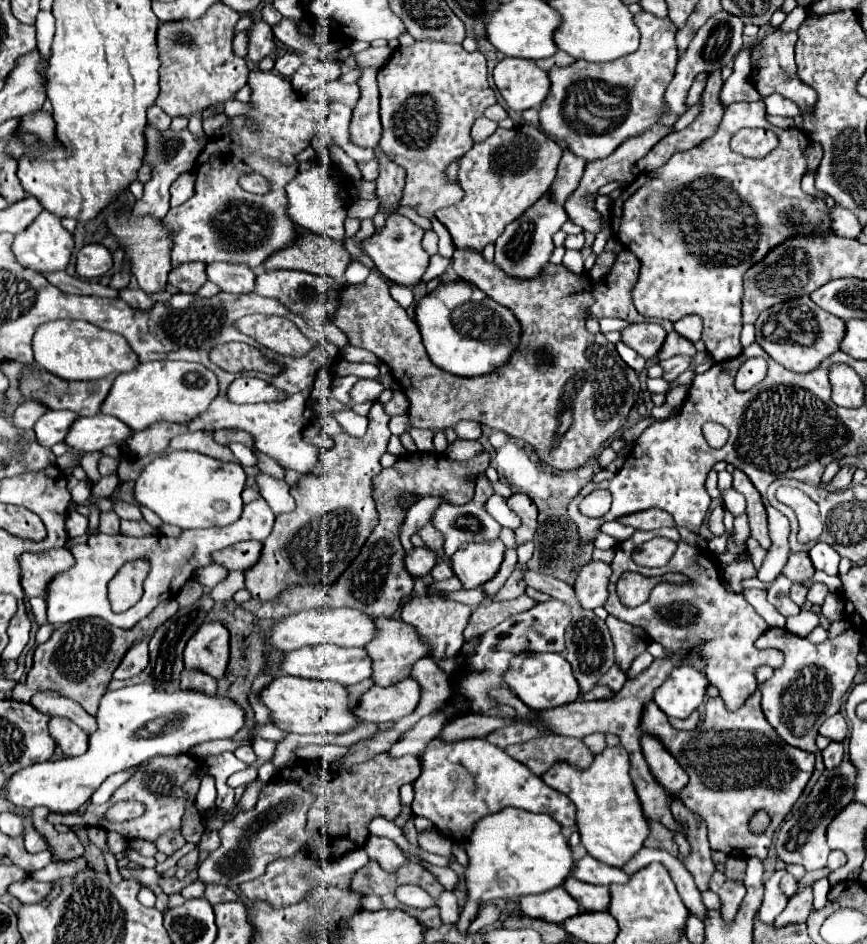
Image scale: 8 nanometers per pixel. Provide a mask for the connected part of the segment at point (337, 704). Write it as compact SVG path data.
M277 676L259 694L259 702L269 710L269 718L285 734L341 734L351 730L359 718L353 716L353 708L347 702L347 690L335 682L307 680L295 676Z

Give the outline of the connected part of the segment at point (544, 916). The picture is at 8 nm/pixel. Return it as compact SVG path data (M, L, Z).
M563 886L535 896L521 896L519 910L529 918L561 924L579 912L579 904L567 894Z

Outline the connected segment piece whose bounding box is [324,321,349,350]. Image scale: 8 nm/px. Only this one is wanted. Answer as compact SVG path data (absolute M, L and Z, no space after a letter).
M327 321L324 323L324 326L328 329L329 342L334 343L339 350L349 343L346 335L333 322Z

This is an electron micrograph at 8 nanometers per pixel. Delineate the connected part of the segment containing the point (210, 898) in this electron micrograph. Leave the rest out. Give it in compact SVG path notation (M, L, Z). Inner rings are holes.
M207 886L205 888L205 900L209 902L209 904L219 904L219 902L231 902L231 900L237 900L239 896L233 892L233 890L229 890L227 886Z

